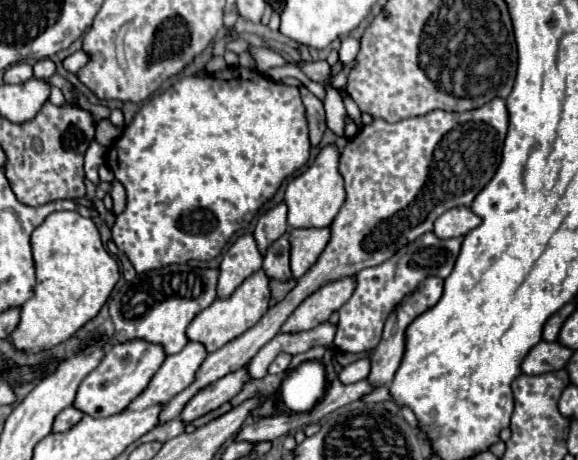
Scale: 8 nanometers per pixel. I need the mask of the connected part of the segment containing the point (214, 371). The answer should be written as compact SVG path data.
M496 97L488 105L466 113L432 111L422 117L388 123L374 119L348 145L340 157L340 175L346 185L346 201L330 225L330 241L318 261L296 281L296 287L244 335L210 353L200 365L190 387L172 397L158 415L158 425L176 419L182 407L204 387L224 375L242 369L284 325L292 311L326 283L354 277L364 267L374 267L390 259L400 247L432 231L436 217L452 207L470 207L474 197L496 173L504 137L508 131L506 103Z

